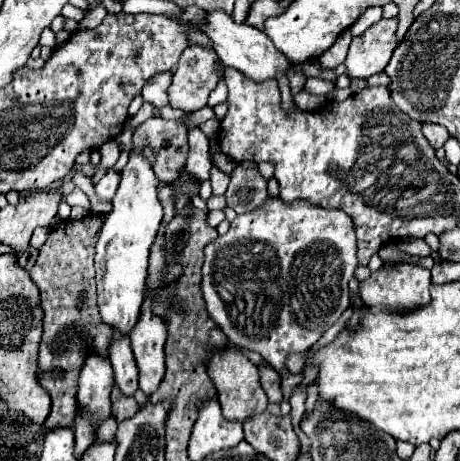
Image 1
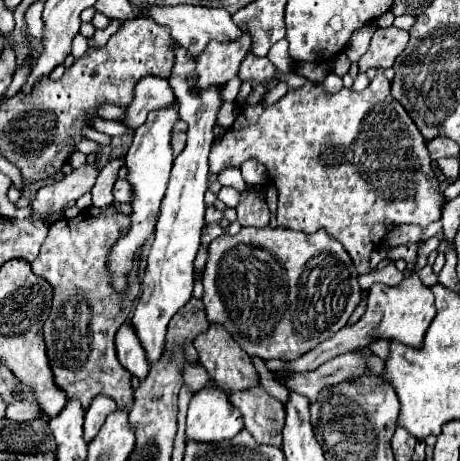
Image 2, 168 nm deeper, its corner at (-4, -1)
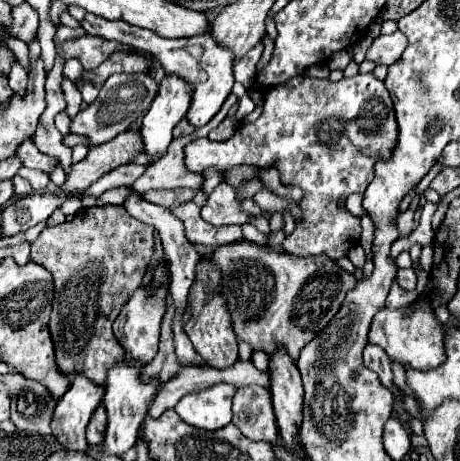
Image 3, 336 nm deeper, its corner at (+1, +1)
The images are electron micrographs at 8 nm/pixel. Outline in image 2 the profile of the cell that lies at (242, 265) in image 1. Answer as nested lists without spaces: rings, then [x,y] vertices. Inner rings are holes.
[[[242,227],[242,231],[234,237],[222,235],[222,237],[214,239],[210,243],[210,255],[208,255],[206,271],[204,271],[204,277],[202,277],[202,285],[204,285],[204,299],[202,301],[204,301],[206,315],[208,315],[210,323],[224,325],[230,331],[230,335],[234,337],[234,341],[238,341],[240,347],[248,355],[258,355],[262,359],[282,359],[282,361],[294,361],[294,359],[302,357],[306,351],[310,351],[318,343],[322,343],[322,339],[328,339],[330,335],[340,331],[348,323],[352,311],[358,307],[360,297],[362,297],[362,289],[358,285],[358,273],[354,271],[352,259],[346,255],[344,247],[336,239],[330,239],[326,235],[326,231],[316,231],[314,235],[306,235],[306,233],[300,233],[300,231],[290,231],[290,229],[280,229],[280,227],[276,227],[276,229],[270,229],[270,227],[264,227],[264,229]]]

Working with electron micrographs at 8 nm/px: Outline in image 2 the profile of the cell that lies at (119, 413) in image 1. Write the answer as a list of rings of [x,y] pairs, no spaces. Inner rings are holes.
[[[114,205],[100,209],[88,207],[74,219],[52,223],[40,247],[40,255],[32,263],[32,271],[54,287],[52,311],[44,323],[44,341],[56,385],[66,391],[68,399],[80,399],[84,409],[88,409],[90,401],[98,395],[114,399],[120,409],[132,407],[130,373],[116,357],[114,335],[130,317],[134,299],[140,295],[140,255],[134,259],[128,289],[122,293],[112,289],[110,273],[106,271],[110,249],[128,227],[130,219],[118,213]]]

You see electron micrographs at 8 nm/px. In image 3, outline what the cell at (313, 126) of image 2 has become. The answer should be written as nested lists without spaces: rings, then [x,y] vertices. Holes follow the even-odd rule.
[[[373,73],[355,75],[351,79],[341,79],[337,83],[329,79],[311,79],[311,77],[293,77],[285,85],[271,87],[265,93],[265,111],[253,123],[243,123],[225,141],[211,141],[207,137],[195,139],[185,147],[185,167],[189,171],[203,173],[205,169],[217,167],[219,171],[237,167],[237,165],[257,165],[263,169],[275,167],[281,175],[283,185],[297,185],[303,189],[303,199],[299,201],[301,217],[295,221],[295,231],[285,237],[283,249],[299,255],[317,255],[325,253],[331,259],[347,257],[349,249],[359,243],[361,237],[361,219],[351,215],[347,207],[339,201],[347,199],[353,193],[363,193],[373,179],[373,167],[379,159],[389,159],[397,143],[397,119],[393,113],[391,97],[383,81]]]

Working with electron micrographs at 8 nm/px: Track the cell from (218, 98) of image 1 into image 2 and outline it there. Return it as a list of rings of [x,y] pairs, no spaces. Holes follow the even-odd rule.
[[[236,77],[236,79],[230,79],[230,81],[222,87],[224,97],[230,99],[230,101],[236,101],[236,97],[238,97],[238,93],[240,93],[240,85],[242,85],[242,81],[240,81],[238,77]]]

